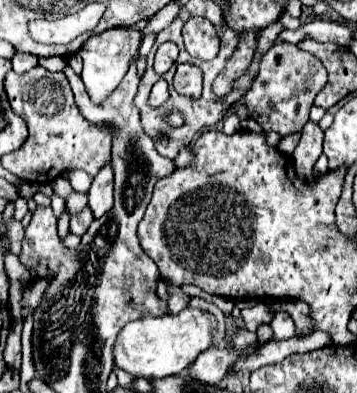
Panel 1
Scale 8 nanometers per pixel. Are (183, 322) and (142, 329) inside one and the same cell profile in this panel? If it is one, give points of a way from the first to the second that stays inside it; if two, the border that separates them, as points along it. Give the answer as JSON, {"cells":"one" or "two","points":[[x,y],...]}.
{"cells":"one","points":[[162,329]]}

